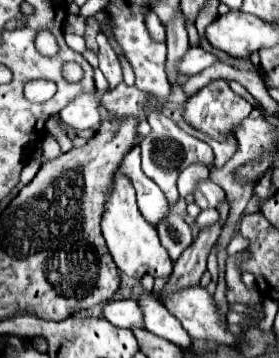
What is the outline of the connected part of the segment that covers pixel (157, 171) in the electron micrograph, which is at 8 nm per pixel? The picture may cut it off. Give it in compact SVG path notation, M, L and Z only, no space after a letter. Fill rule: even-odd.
M158 110L148 112L146 120L152 126L152 132L140 142L140 146L142 146L142 168L144 168L144 174L148 178L152 178L160 186L160 190L166 194L170 206L174 206L178 202L178 188L176 188L178 174L184 168L188 168L190 164L204 164L204 166L212 168L214 154L206 142L200 142L198 138L186 134L182 128L178 128L162 112L158 112Z

